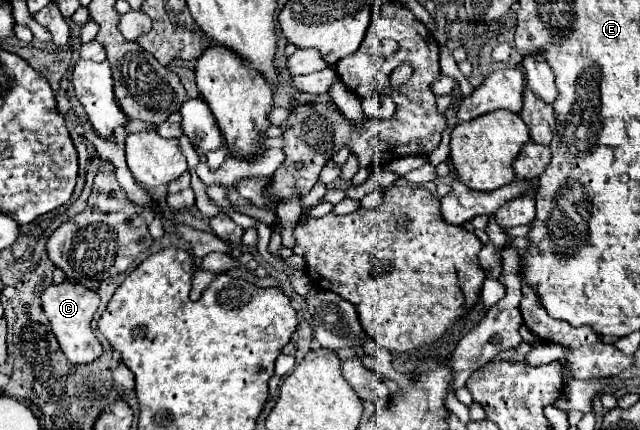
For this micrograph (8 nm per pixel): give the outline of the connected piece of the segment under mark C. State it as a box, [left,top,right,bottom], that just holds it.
[42,282,102,364]

